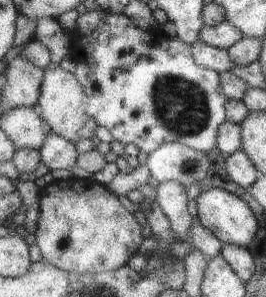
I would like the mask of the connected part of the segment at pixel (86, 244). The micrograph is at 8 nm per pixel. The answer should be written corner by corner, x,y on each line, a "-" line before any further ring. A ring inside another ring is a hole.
67,178
52,181
40,190
38,195
39,217
35,231
35,244
40,249
43,259
53,265
77,274
100,274
127,266
134,253
138,253
143,243
143,226
137,217
127,211
116,193
105,184
95,179
80,180

